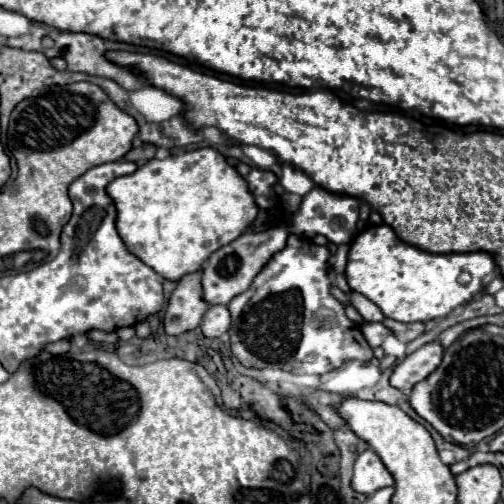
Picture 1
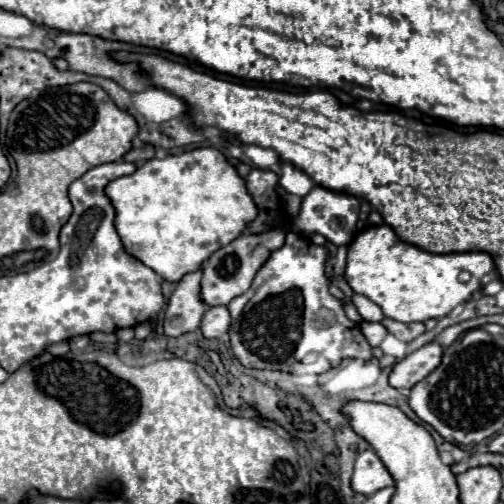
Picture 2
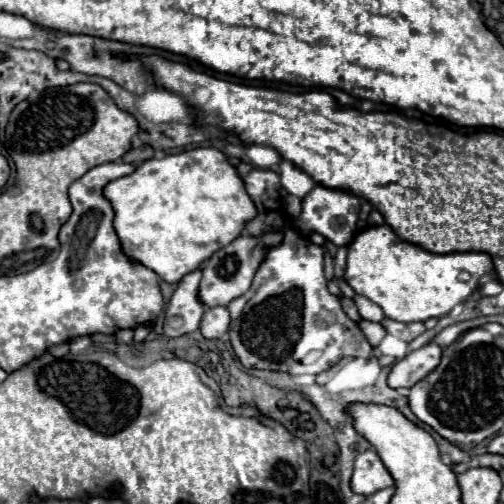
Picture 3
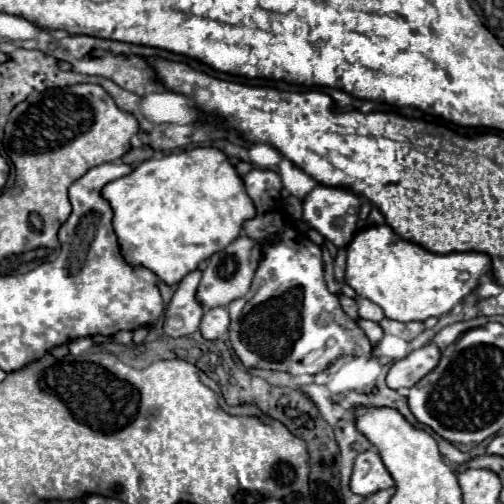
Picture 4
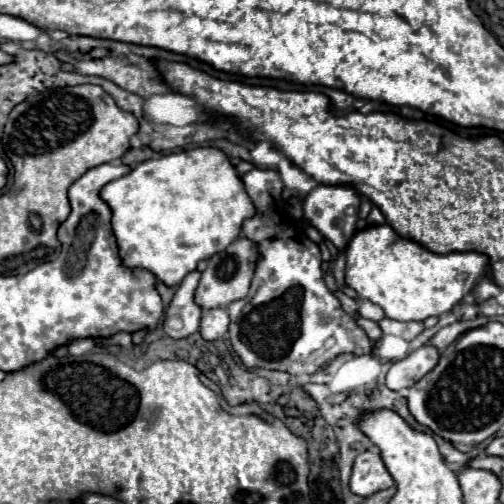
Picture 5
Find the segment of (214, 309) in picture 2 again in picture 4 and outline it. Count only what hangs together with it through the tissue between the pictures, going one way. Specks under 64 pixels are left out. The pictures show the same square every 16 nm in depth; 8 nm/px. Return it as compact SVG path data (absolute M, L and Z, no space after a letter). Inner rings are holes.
M210 308L204 312L202 322L200 322L200 332L206 340L216 340L228 332L230 316L226 308Z

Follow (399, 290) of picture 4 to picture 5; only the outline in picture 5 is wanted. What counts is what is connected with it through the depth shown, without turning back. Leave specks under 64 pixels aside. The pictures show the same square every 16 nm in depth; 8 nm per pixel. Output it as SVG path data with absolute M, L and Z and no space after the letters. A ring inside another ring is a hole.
M388 224L370 226L360 230L346 246L346 284L356 290L360 298L376 302L384 314L392 320L410 322L410 320L426 320L428 316L440 316L450 312L460 300L476 286L478 278L490 270L490 262L486 254L464 252L464 254L434 254L424 246L398 236ZM460 274L468 274L468 280L460 280Z

